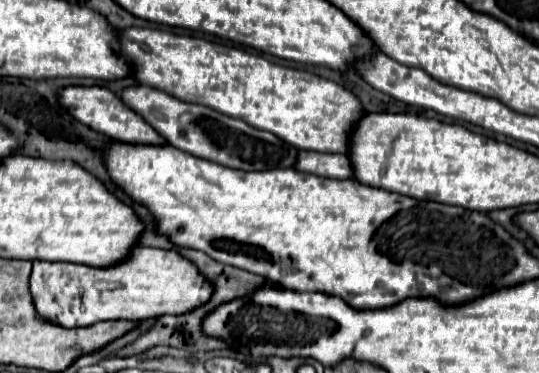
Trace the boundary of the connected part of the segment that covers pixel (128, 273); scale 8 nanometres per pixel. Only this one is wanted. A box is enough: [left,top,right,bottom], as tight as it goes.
[30,247,212,327]

